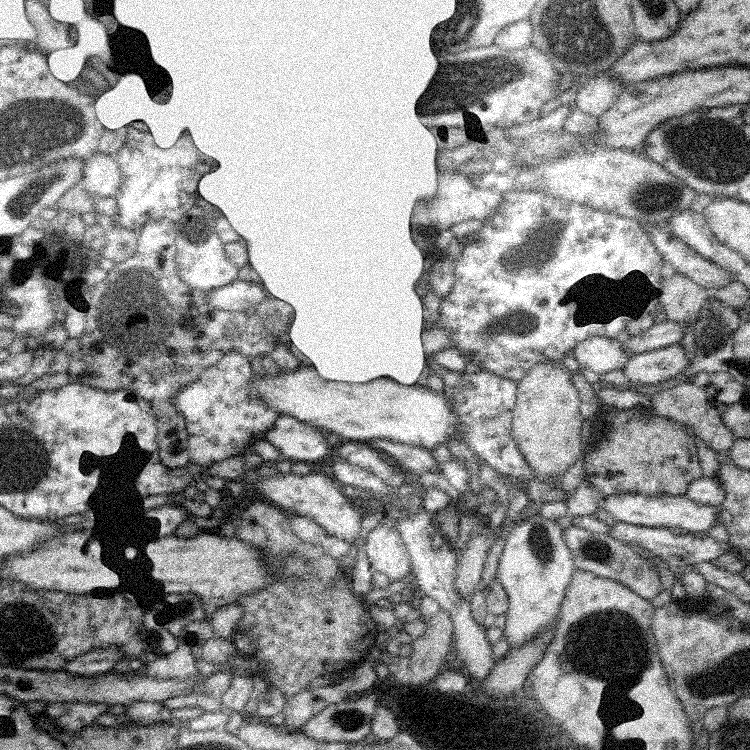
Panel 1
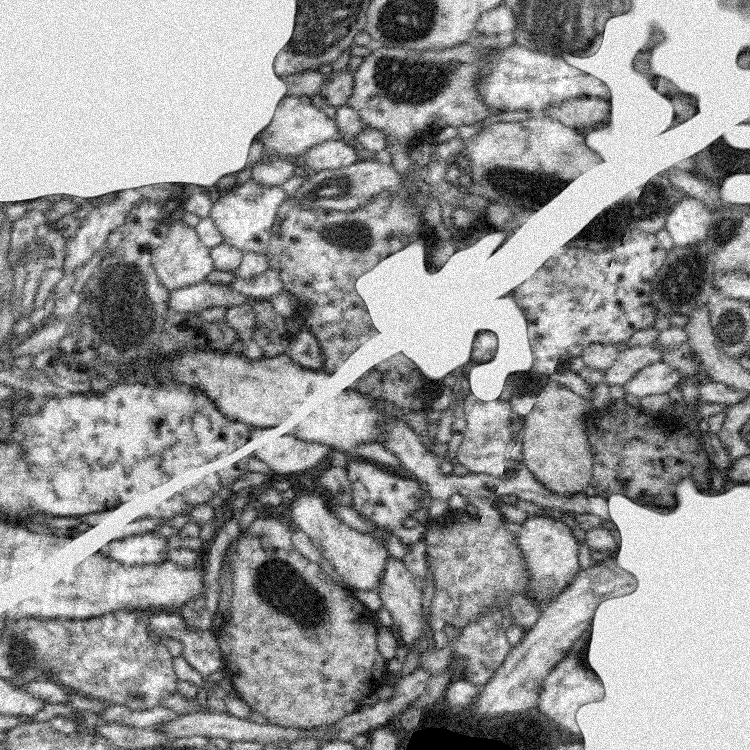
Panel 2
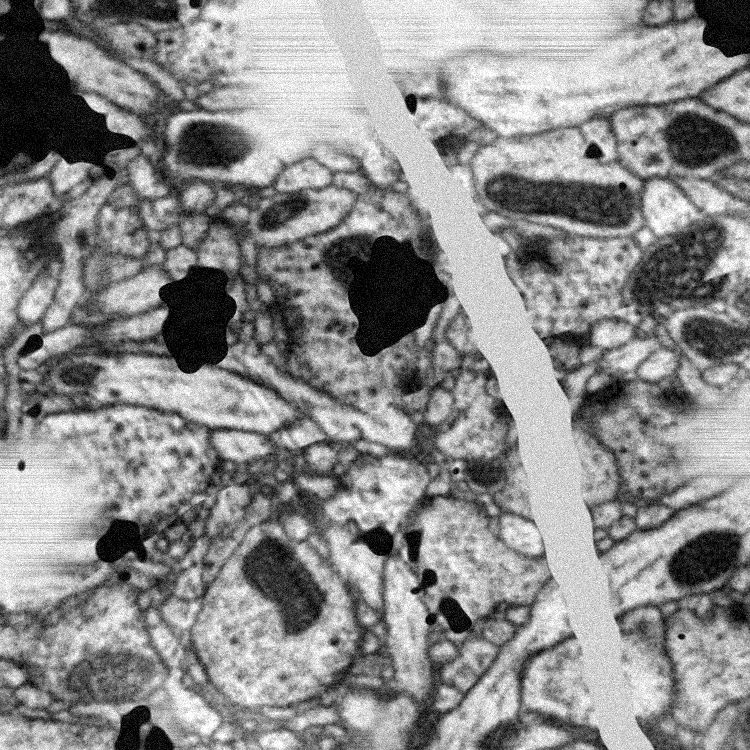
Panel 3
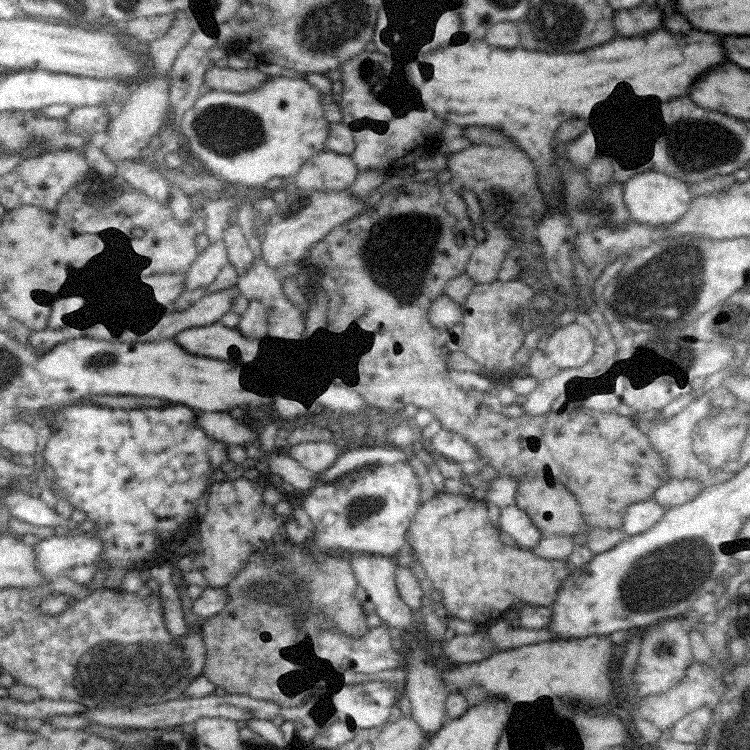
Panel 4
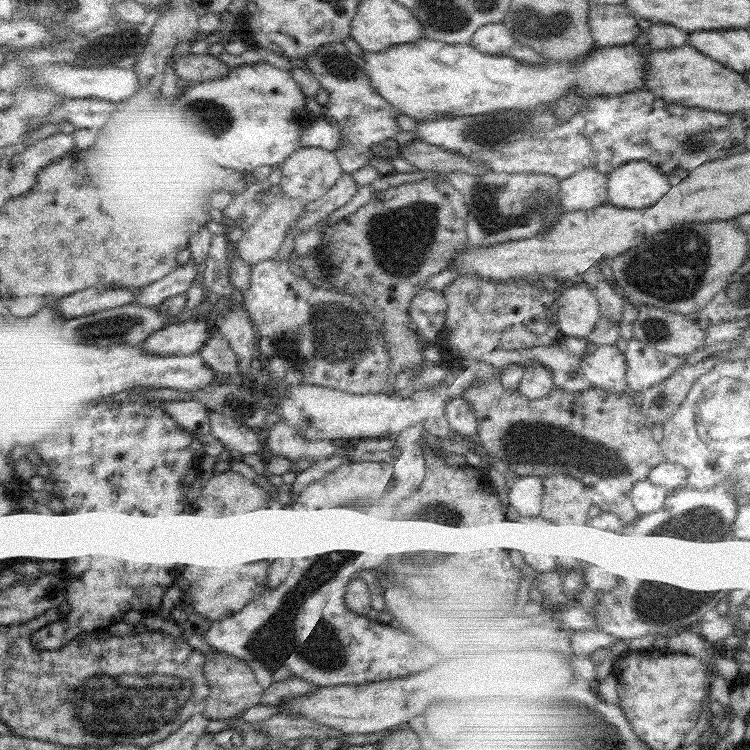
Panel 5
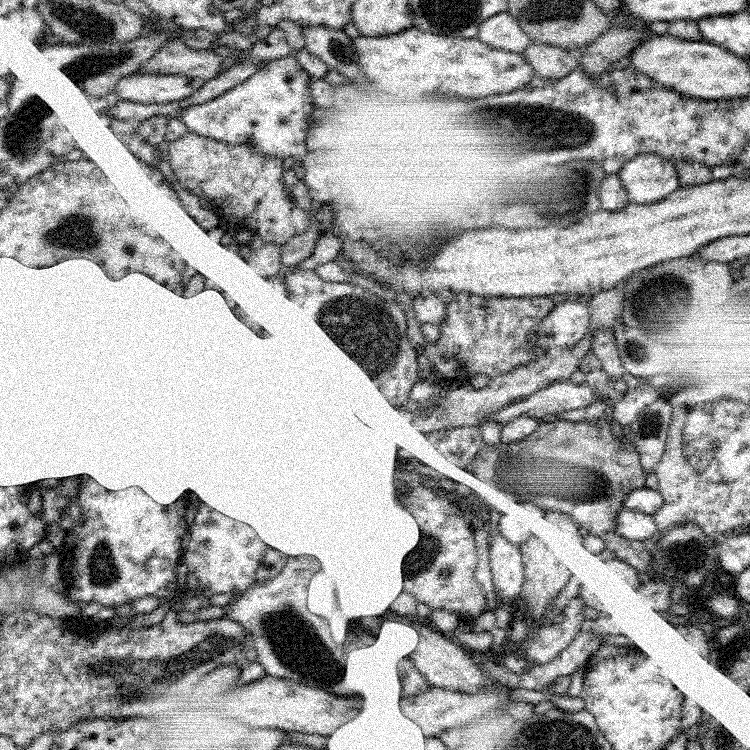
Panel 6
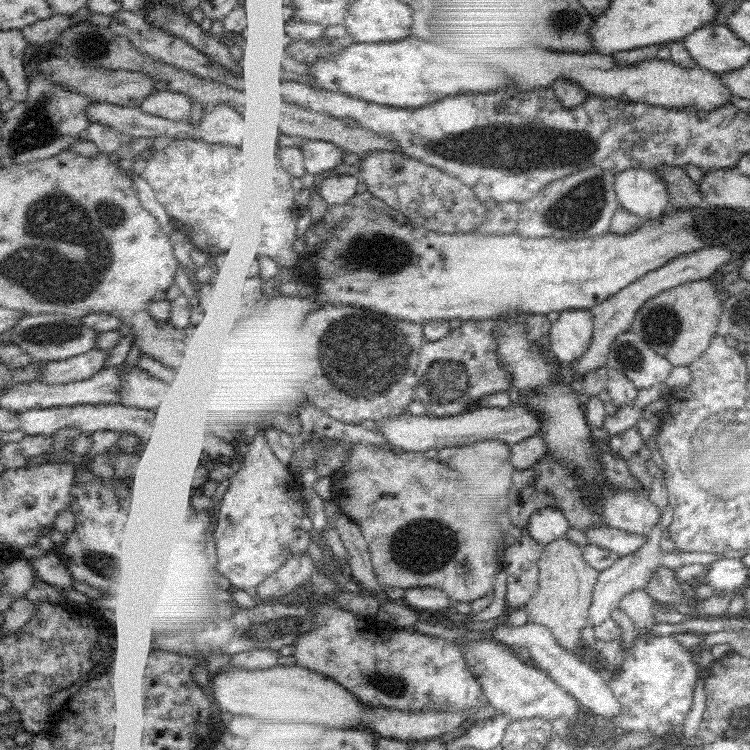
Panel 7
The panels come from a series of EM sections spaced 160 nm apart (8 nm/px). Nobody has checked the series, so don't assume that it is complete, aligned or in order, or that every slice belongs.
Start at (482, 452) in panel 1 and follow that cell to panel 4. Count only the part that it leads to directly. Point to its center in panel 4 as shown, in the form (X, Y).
(447, 445)

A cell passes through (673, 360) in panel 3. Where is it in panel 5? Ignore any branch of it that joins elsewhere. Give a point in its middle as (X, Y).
(607, 369)

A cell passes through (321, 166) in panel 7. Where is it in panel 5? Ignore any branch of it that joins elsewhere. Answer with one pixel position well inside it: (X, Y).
(320, 134)

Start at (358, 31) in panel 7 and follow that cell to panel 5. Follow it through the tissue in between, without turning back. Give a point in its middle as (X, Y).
(380, 22)

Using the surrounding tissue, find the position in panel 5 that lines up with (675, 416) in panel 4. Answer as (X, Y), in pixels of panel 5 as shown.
(687, 389)

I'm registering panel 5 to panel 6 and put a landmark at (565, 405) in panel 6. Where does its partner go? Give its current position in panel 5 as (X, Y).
(573, 380)

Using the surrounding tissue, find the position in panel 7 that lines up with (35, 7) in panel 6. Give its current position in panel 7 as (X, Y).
(22, 17)

